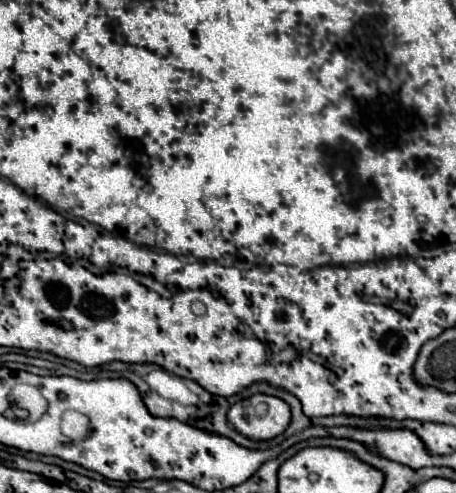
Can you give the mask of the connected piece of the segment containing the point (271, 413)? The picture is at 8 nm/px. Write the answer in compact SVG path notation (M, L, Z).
M253 395L229 409L229 423L237 433L253 441L267 441L281 435L289 421L289 405L271 395Z

